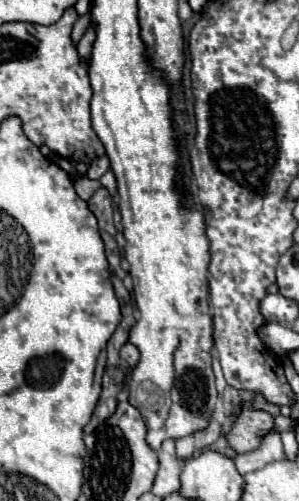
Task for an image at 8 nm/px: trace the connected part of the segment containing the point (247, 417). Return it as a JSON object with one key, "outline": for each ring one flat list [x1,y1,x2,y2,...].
{"outline":[[241,402,239,408,239,416,225,438,237,454,247,454,261,446,267,432,273,430,275,418,265,410,255,410,251,402]]}

